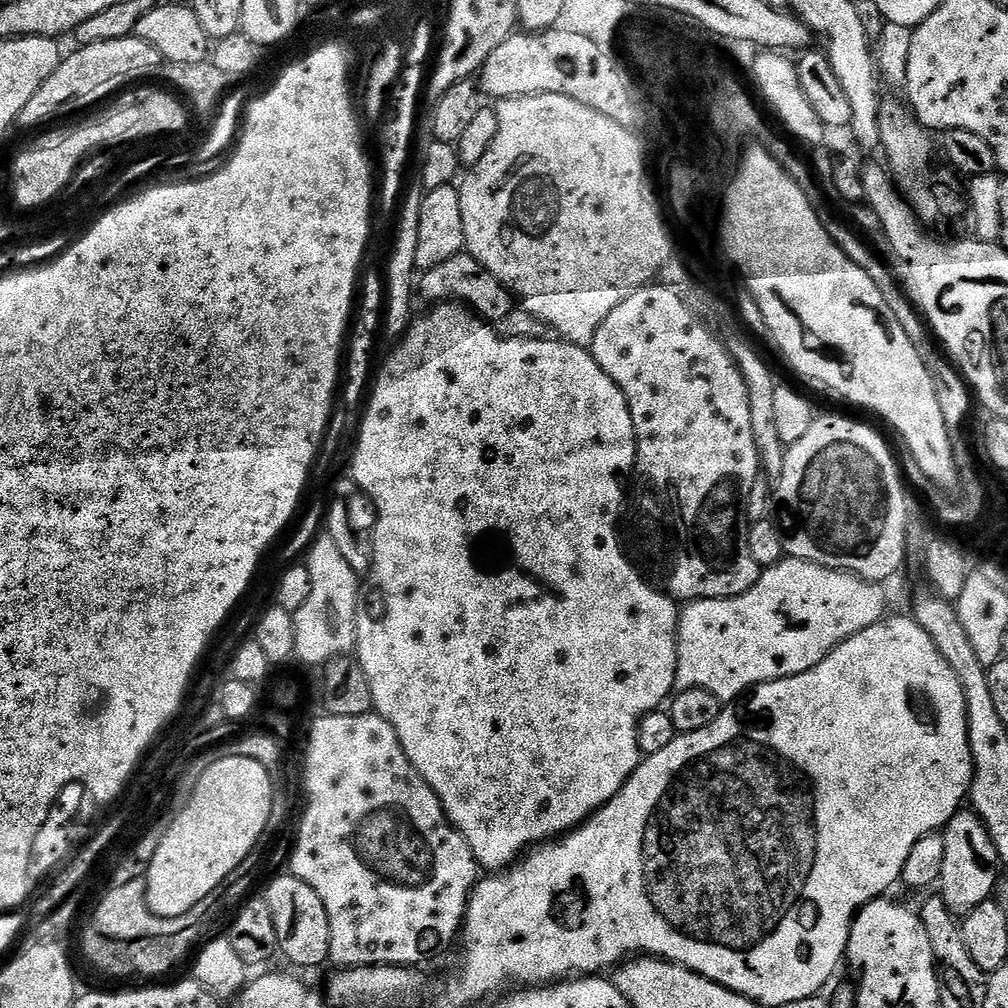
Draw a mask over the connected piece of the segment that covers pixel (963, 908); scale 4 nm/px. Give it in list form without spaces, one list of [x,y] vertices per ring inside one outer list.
[[[971,810],[956,812],[954,818],[950,818],[950,822],[944,825],[942,835],[946,854],[942,857],[942,874],[938,881],[938,892],[943,896],[952,915],[963,918],[970,910],[974,910],[974,906],[982,906],[982,902],[993,899],[998,888],[996,868],[998,869],[1000,864],[1000,856],[996,853],[988,828]]]

